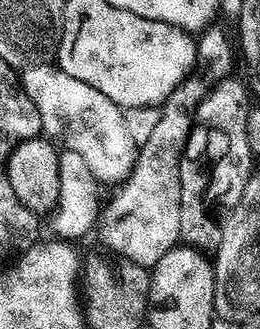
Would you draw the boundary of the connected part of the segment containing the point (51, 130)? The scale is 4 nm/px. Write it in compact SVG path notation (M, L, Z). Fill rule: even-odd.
M54 63L22 69L21 83L23 92L29 94L33 106L37 106L37 114L41 114L43 132L51 138L63 132L62 147L77 150L96 180L118 181L128 175L133 164L133 144L131 148L131 132L123 117L126 116L124 109L99 90L93 90L93 86L85 86L85 82L65 74Z

